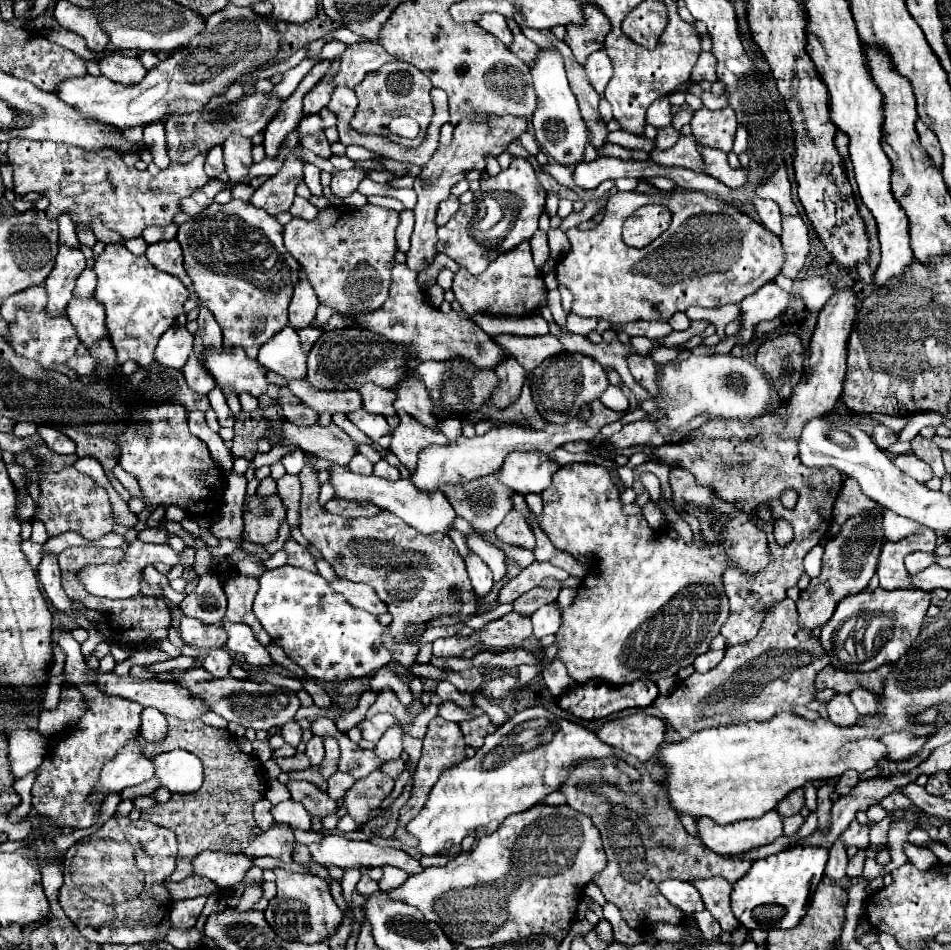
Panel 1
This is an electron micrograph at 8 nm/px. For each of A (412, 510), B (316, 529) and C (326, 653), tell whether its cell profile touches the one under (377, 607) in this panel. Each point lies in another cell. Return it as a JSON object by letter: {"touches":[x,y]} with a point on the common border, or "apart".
{"A":"apart","B":{"touches":[371,586]},"C":{"touches":[349,602]}}

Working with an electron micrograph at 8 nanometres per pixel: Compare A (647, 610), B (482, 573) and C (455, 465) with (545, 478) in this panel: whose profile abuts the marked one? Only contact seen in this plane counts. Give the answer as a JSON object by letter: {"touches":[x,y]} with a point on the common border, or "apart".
{"A":{"touches":[551,479]},"B":"apart","C":{"touches":[521,451]}}

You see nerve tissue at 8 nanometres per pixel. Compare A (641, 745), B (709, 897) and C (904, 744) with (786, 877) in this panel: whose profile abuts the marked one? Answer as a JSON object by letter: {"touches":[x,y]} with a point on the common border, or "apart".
{"A":"apart","B":{"touches":[731,907]},"C":"apart"}

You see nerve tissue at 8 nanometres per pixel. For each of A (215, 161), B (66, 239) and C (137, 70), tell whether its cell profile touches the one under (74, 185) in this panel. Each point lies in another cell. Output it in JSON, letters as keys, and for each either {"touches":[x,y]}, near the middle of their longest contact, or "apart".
{"A":{"touches":[204,167]},"B":{"touches":[69,218]},"C":"apart"}

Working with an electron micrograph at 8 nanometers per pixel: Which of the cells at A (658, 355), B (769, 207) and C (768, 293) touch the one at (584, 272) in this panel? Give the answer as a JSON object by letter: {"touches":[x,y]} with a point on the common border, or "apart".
{"A":"apart","B":{"touches":[767,228]},"C":{"touches":[756,290]}}

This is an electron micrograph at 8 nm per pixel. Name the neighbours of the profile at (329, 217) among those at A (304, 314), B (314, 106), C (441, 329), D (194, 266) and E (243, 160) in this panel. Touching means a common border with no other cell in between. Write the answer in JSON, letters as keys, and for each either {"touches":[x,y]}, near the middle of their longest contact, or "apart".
{"A":{"touches":[310,284]},"B":"apart","C":{"touches":[385,299]},"D":{"touches":[287,249]},"E":"apart"}

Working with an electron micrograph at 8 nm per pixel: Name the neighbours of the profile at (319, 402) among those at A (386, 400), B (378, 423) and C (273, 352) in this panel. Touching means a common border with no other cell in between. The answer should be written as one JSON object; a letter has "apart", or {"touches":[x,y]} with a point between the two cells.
{"A":{"touches":[361,398]},"B":{"touches":[354,410]},"C":{"touches":[285,378]}}

